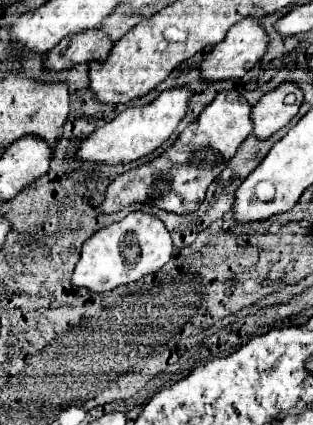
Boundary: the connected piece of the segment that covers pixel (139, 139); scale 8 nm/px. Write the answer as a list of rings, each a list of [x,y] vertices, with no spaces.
[[[178,86],[178,88],[160,92],[156,96],[156,100],[152,100],[150,104],[126,108],[112,122],[94,130],[82,142],[82,146],[78,150],[78,158],[88,160],[88,162],[116,164],[116,162],[132,162],[132,160],[138,160],[138,158],[154,152],[160,144],[164,144],[172,136],[176,126],[182,122],[182,118],[188,112],[190,98],[192,98],[192,90],[188,86]]]

